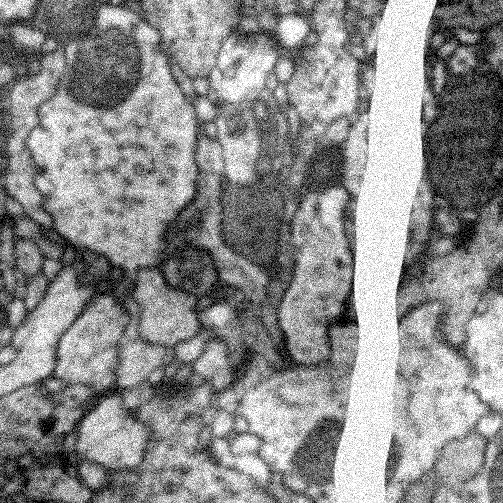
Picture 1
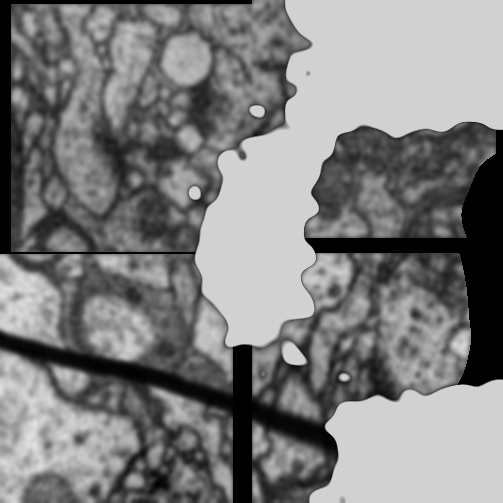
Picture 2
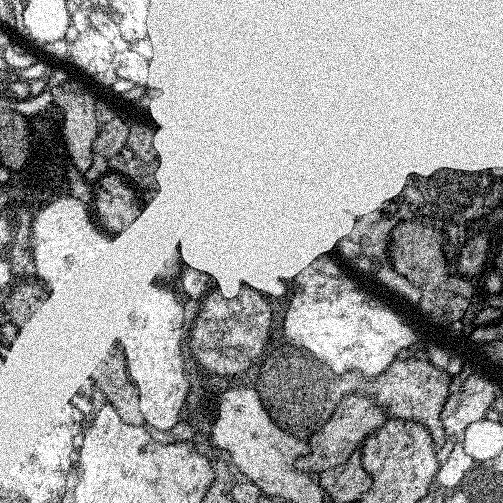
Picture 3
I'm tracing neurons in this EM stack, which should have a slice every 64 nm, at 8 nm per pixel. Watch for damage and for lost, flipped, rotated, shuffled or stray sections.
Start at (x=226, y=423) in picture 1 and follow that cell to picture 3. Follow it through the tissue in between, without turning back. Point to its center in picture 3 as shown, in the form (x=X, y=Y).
(x=247, y=496)

